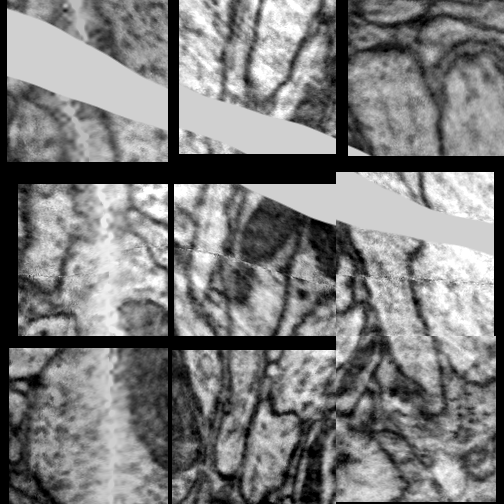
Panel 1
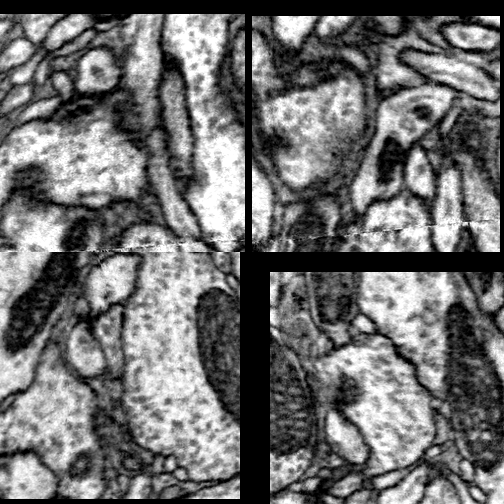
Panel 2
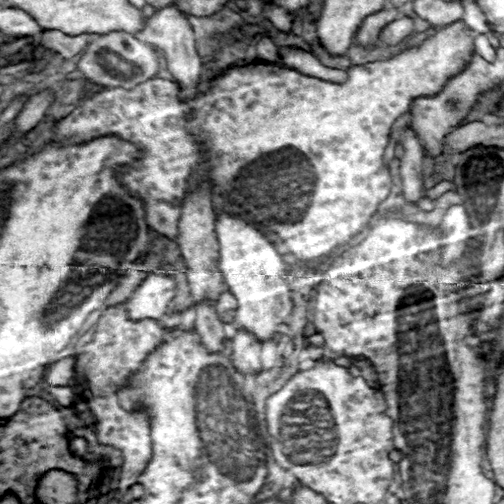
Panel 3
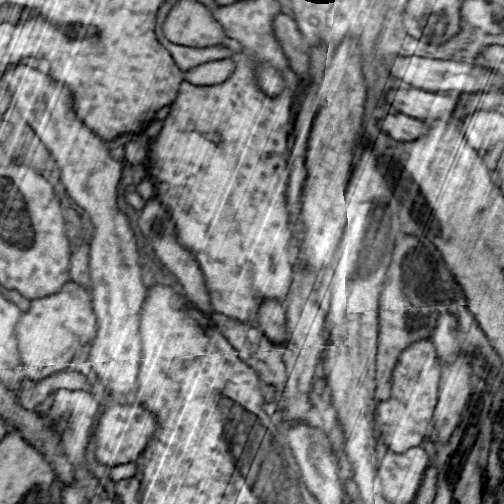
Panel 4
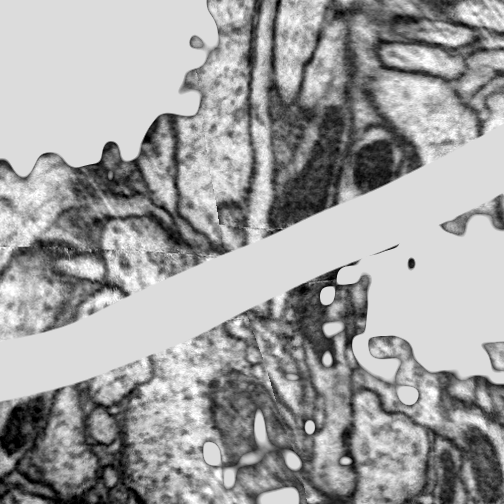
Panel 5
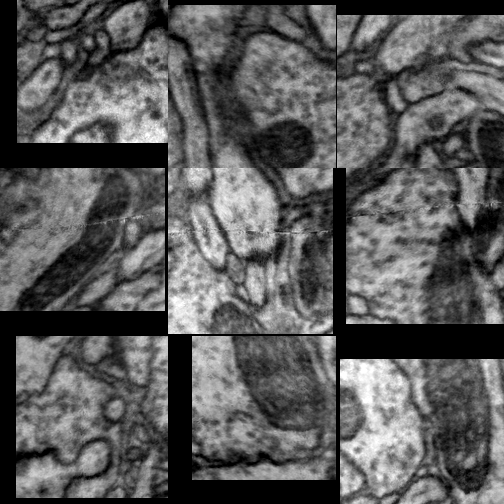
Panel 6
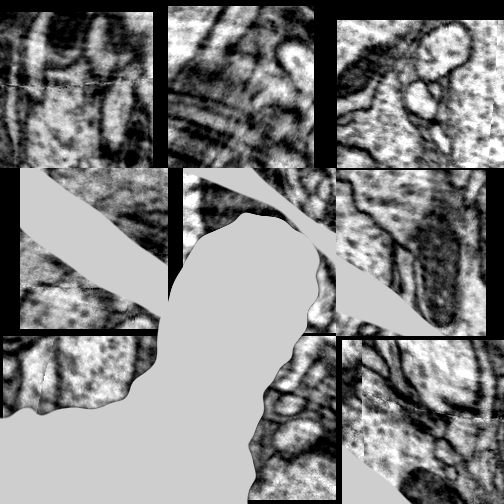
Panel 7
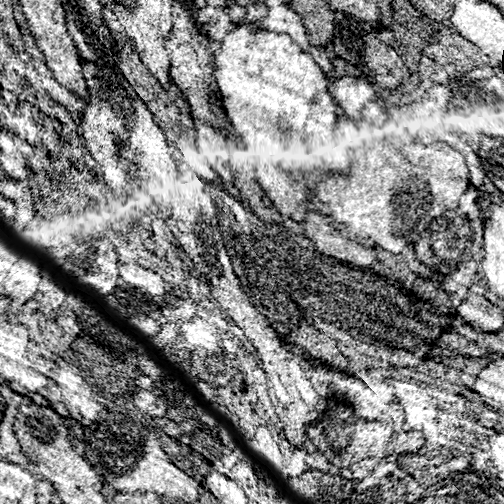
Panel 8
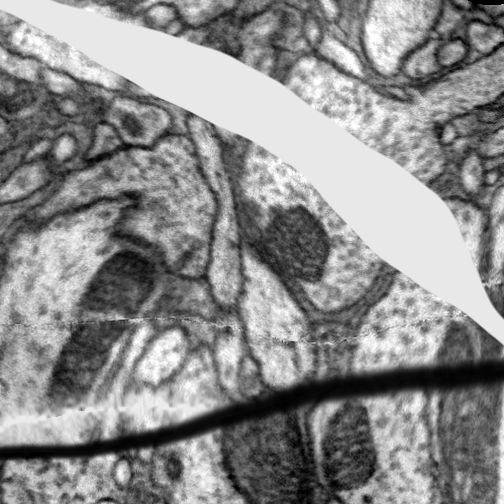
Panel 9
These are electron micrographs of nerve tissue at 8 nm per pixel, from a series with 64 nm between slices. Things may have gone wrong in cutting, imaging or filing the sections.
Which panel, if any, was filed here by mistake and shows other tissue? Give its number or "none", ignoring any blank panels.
8

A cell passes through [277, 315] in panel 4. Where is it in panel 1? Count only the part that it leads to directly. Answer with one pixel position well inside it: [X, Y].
[181, 233]

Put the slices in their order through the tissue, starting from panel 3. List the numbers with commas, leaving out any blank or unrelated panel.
3, 9, 6, 2, 7, 5, 1, 4

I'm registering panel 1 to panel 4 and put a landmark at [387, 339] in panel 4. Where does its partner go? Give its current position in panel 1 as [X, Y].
[296, 307]

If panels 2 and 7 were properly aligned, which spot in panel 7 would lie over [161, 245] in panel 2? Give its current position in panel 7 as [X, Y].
[382, 399]

